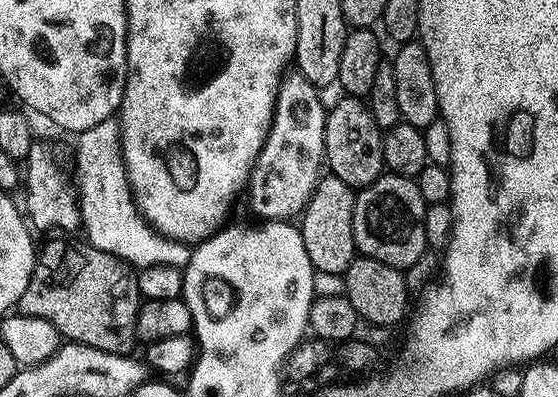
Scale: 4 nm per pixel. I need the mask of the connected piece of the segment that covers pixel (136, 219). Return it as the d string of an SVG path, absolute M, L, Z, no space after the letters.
M115 119L104 120L94 129L79 134L76 151L76 187L79 194L79 218L86 231L87 242L95 249L116 255L136 269L164 265L185 268L190 261L191 246L174 241L159 233L142 216L133 198L133 189L122 158L121 124Z

